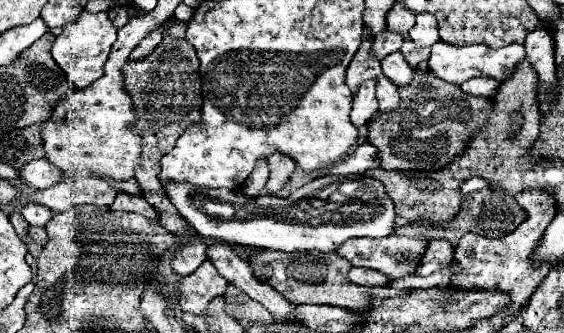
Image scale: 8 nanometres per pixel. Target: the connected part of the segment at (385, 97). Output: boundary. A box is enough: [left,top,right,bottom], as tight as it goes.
[377,76,399,112]

